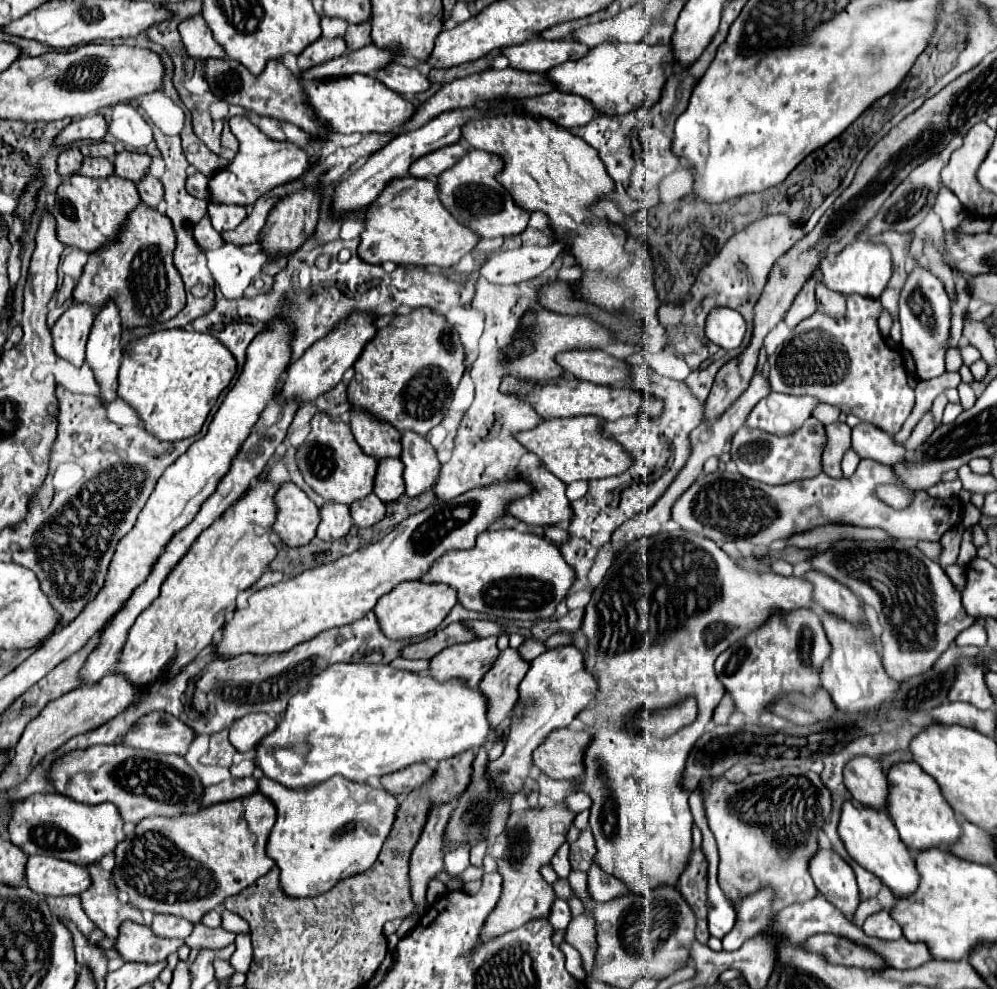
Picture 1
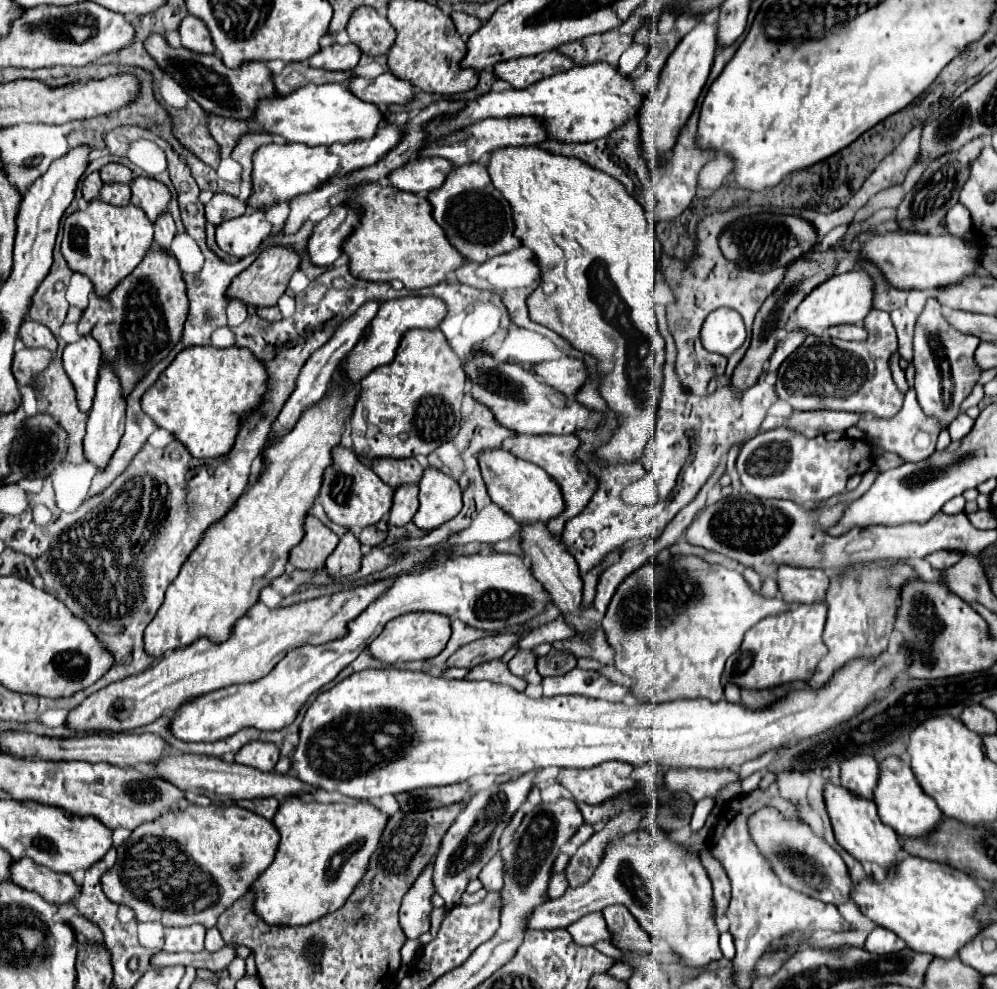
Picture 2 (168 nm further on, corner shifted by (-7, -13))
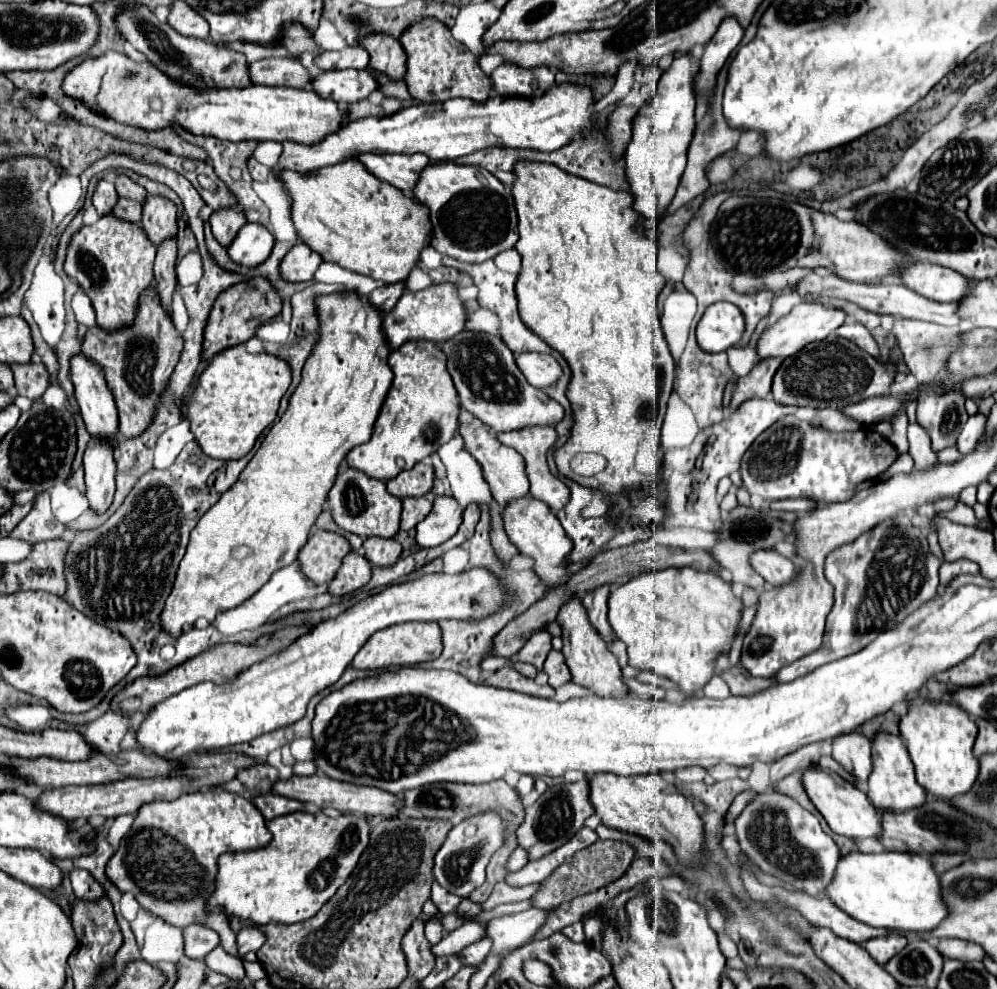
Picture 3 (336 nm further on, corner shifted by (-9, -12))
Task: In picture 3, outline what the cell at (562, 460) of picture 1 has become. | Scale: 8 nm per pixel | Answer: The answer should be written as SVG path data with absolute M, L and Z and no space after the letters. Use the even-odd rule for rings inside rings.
M522 427L522 431L506 431L506 433L498 433L498 439L516 449L522 457L524 457L524 463L526 463L526 475L528 475L528 481L530 481L530 495L544 501L554 513L560 511L568 499L570 499L570 491L568 487L558 479L554 477L550 471L548 471L548 463L546 463L546 451L550 449L550 445L556 441L556 431L554 427Z

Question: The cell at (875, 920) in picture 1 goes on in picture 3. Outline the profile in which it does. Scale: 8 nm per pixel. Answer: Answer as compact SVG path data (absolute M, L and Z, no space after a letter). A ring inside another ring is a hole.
M886 935L886 937L876 937L866 943L866 951L870 953L872 959L876 959L880 965L884 965L888 959L892 959L902 947L906 947L908 939L902 935Z

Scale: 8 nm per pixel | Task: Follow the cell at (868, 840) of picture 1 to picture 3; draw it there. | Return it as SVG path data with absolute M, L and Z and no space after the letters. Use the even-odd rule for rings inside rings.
M806 769L802 773L802 785L806 795L810 797L814 807L822 813L822 817L826 819L826 823L834 833L846 835L850 839L856 839L856 837L876 839L880 835L882 831L880 817L878 817L880 813L876 811L876 807L866 799L866 793L862 793L856 785L842 779L838 773L830 773L822 769Z

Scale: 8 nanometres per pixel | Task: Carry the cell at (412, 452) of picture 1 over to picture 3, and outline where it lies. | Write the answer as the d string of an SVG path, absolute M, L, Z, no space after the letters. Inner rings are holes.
M434 497L434 509L416 525L416 545L436 547L448 541L462 523L462 507L454 497Z

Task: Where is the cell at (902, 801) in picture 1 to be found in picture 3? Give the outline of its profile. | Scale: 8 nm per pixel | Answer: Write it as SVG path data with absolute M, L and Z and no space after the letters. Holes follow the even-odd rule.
M880 731L872 739L872 773L868 777L868 797L876 809L892 809L898 813L926 803L926 791L916 783L914 765L908 757L902 737Z

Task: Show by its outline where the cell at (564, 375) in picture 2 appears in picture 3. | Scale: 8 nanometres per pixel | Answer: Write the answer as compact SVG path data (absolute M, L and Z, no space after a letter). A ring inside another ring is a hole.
M520 353L516 355L516 365L538 389L550 387L562 375L558 361L548 353Z

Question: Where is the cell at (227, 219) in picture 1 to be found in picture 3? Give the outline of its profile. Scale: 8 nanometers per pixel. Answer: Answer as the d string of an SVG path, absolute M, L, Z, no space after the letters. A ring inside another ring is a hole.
M246 223L238 231L232 245L228 247L228 255L234 263L252 269L268 259L268 255L272 253L272 245L274 239L266 227L256 223Z

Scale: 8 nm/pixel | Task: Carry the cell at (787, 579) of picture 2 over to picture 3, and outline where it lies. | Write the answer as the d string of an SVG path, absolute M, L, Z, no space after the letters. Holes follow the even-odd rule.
M762 549L762 551L754 551L754 555L750 555L750 565L754 567L754 571L758 571L758 575L762 575L766 579L766 583L770 585L782 585L794 579L798 567L786 559L784 555L780 555L774 549Z

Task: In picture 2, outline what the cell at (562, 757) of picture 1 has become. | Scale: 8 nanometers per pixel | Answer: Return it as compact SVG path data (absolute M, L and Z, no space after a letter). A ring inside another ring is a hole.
M610 760L598 764L596 768L562 768L556 780L570 790L576 802L598 804L618 796L624 790L630 790L636 784L628 778L630 772L630 764Z

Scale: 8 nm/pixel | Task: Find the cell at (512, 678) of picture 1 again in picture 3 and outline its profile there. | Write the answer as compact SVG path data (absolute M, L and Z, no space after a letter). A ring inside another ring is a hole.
M546 629L536 631L536 633L526 641L526 645L520 649L518 659L524 661L524 663L532 663L534 667L542 669L542 665L544 665L544 661L546 661L546 655L548 655L550 649L552 649L550 639L552 639L552 635L550 635Z

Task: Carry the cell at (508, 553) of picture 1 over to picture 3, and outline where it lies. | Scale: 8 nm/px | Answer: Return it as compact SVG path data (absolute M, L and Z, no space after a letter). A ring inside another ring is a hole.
M472 569L458 575L436 573L390 585L382 593L356 603L336 619L318 623L312 631L294 639L294 643L262 663L240 671L238 679L222 685L198 683L164 699L154 711L148 711L146 719L136 729L136 741L146 753L176 761L194 753L252 741L258 735L302 719L308 701L340 679L346 665L352 663L354 655L376 631L408 621L482 619L498 611L504 601L506 591L486 569Z

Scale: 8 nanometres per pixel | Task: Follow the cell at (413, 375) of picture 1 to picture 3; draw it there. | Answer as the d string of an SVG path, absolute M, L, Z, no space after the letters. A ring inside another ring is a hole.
M408 341L390 353L388 365L392 365L394 381L372 429L372 439L346 455L348 467L382 481L394 479L394 475L414 467L414 463L450 441L458 429L460 411L456 387L446 371L446 355L438 345L430 341Z

